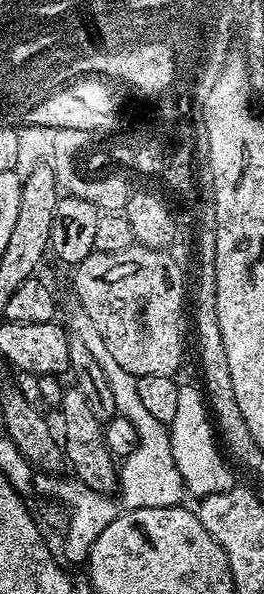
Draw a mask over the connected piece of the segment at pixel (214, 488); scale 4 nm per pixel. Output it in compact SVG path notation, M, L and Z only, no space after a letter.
M186 381L180 383L178 409L174 413L174 421L170 425L168 436L174 453L174 465L178 465L184 490L189 496L213 495L237 486L238 479L232 476L232 471L228 468L229 460L218 442L206 396L197 384L195 387L194 384Z

